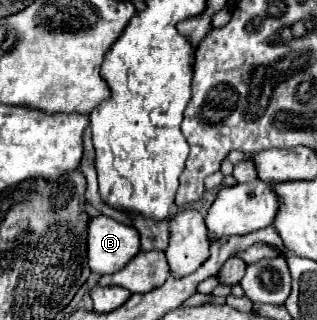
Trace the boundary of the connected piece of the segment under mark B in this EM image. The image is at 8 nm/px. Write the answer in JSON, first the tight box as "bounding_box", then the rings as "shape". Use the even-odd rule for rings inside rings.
{"bounding_box":[88,216,140,274],"shape":[[[108,216],[88,224],[88,264],[96,274],[114,274],[140,252],[140,234],[134,226]]]}

